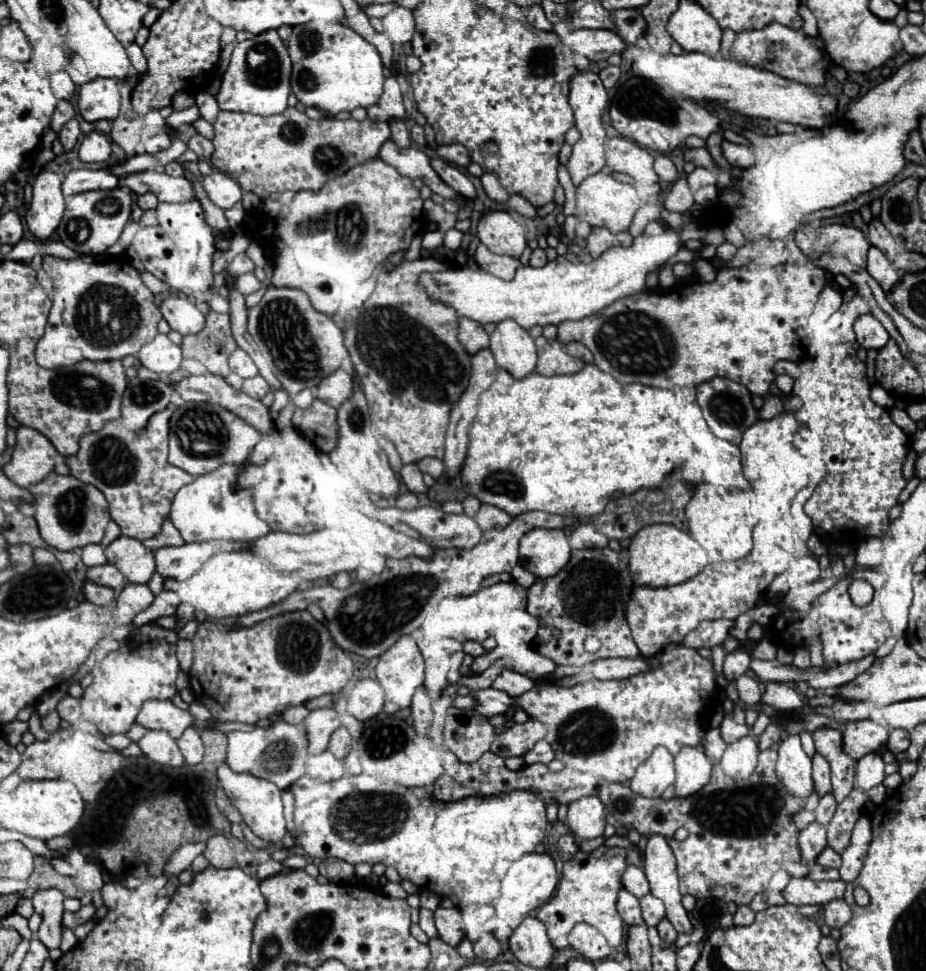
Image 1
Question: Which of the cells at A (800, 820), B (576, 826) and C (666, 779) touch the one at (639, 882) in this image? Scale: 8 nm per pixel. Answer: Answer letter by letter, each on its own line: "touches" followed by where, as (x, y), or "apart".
A: apart
B: apart
C: apart

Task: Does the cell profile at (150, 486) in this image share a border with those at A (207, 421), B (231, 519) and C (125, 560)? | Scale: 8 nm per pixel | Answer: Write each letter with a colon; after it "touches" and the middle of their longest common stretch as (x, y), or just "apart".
A: touches (168, 447)
B: touches (176, 493)
C: touches (133, 537)

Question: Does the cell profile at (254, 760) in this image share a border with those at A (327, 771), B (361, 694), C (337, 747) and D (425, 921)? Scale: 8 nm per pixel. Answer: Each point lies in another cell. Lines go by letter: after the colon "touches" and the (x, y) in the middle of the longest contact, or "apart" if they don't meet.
A: touches (305, 764)
B: apart
C: apart
D: apart

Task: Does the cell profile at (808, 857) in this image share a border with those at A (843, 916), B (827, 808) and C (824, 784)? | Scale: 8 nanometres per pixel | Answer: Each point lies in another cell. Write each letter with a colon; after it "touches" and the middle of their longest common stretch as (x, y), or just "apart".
A: apart
B: touches (820, 824)
C: apart

